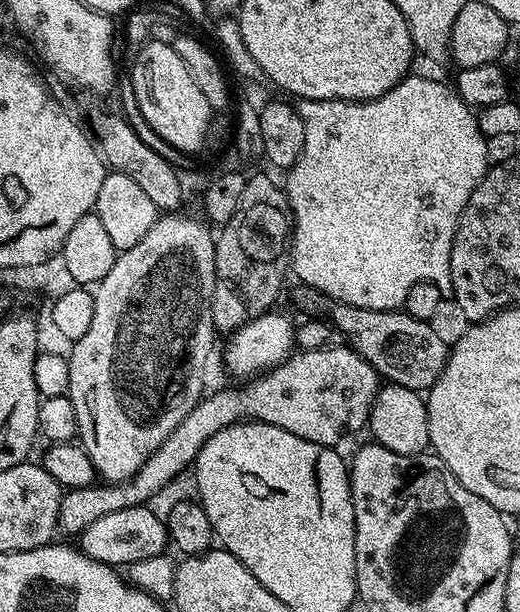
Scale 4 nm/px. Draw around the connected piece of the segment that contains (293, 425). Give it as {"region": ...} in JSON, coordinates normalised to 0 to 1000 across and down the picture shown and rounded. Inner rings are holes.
{"region":[[[665,562],[638,565],[627,572],[575,572],[562,577],[540,595],[521,605],[492,611],[469,623],[454,637],[421,637],[415,644],[400,642],[385,650],[369,667],[363,680],[325,706],[325,712],[300,732],[294,745],[279,755],[254,781],[227,791],[177,791],[163,797],[129,801],[117,817],[113,832],[113,866],[119,871],[150,876],[158,873],[179,850],[194,850],[194,843],[210,843],[210,837],[233,837],[233,830],[281,827],[298,814],[352,766],[365,763],[387,739],[387,732],[419,703],[446,696],[450,690],[488,686],[525,693],[533,699],[548,699],[548,706],[563,706],[563,712],[579,712],[579,719],[602,719],[619,729],[642,730],[673,703],[690,703],[708,694],[717,667],[717,654],[729,645],[733,619],[727,608],[702,590],[685,572]]]}

